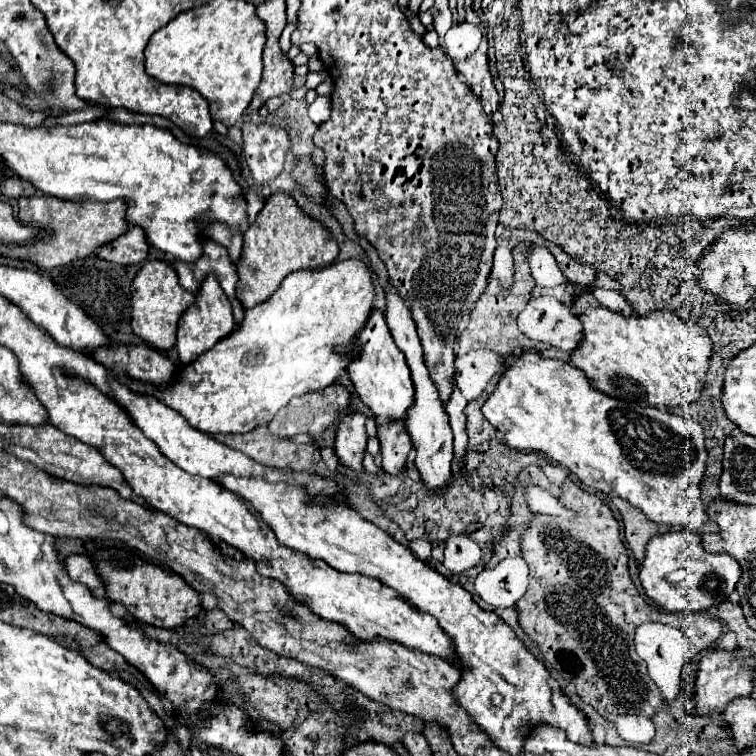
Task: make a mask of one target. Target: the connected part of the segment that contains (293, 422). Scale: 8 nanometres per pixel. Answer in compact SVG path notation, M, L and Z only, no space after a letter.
M335 382L323 390L309 390L307 394L301 394L301 396L295 396L291 398L291 402L279 410L279 414L269 422L269 430L271 434L283 438L283 436L293 436L293 434L309 434L309 436L321 436L329 426L337 424L341 412L347 412L349 410L349 404L351 404L351 394L349 390Z

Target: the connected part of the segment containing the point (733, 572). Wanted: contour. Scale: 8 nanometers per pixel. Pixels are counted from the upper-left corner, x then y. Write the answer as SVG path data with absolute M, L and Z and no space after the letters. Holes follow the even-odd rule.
M677 530L677 532L665 532L651 538L647 544L647 554L639 572L641 586L645 594L659 604L661 608L669 612L699 612L707 610L709 606L717 606L723 600L729 598L729 594L735 590L735 584L741 576L741 566L735 558L729 554L711 554L701 546L701 536L689 530ZM683 569L689 576L685 576L683 582L671 584L665 580L667 572Z

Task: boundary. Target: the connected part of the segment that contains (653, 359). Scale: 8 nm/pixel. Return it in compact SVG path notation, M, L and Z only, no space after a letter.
M589 306L579 316L583 324L583 338L579 346L569 354L569 364L581 368L587 380L607 396L641 404L641 406L689 406L699 398L701 386L705 382L705 372L709 368L711 338L705 328L693 322L681 320L675 312L655 310L643 316L625 316L623 312L609 310L605 306Z

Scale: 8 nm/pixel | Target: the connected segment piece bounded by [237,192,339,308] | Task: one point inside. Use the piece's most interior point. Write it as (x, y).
(283, 239)

